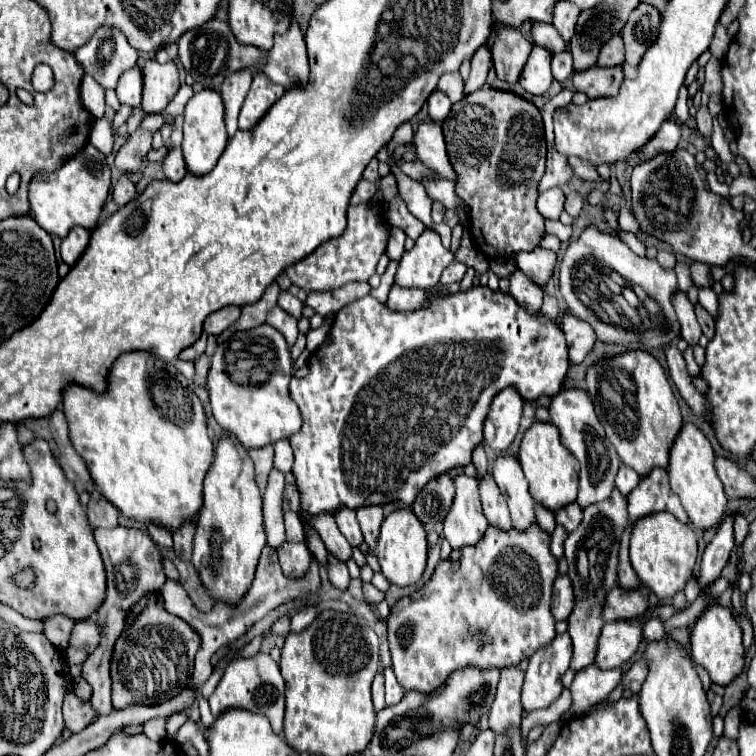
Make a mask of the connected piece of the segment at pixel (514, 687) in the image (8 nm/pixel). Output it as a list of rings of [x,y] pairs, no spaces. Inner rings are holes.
[[[516,665],[504,667],[504,671],[500,673],[496,699],[490,709],[490,729],[492,731],[520,727],[522,723],[522,705],[520,705],[522,679],[524,679],[524,671]]]

